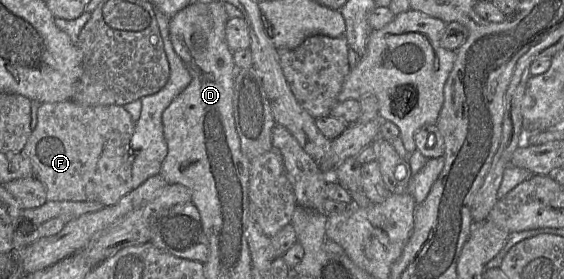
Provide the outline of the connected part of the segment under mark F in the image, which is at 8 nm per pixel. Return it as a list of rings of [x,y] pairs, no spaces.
[[[68,100],[55,103],[42,103],[37,109],[37,125],[32,130],[23,150],[21,151],[30,161],[34,177],[44,184],[48,201],[96,201],[104,206],[116,204],[132,189],[132,165],[134,151],[131,148],[131,138],[134,133],[135,122],[130,113],[121,105],[85,106]]]

